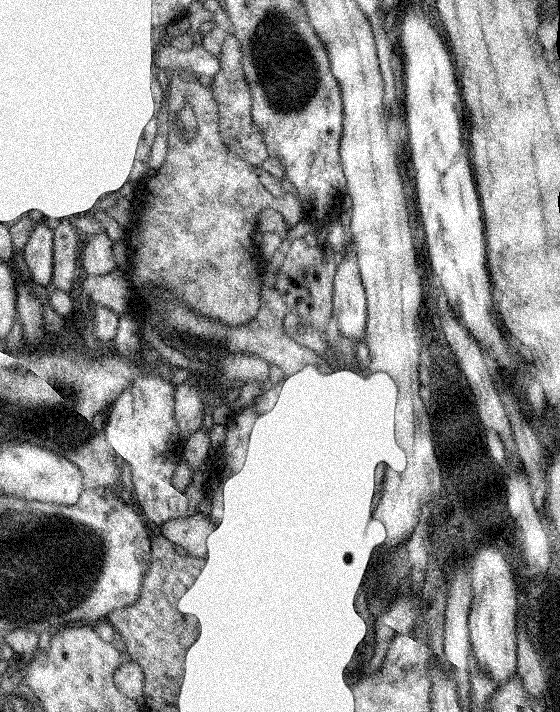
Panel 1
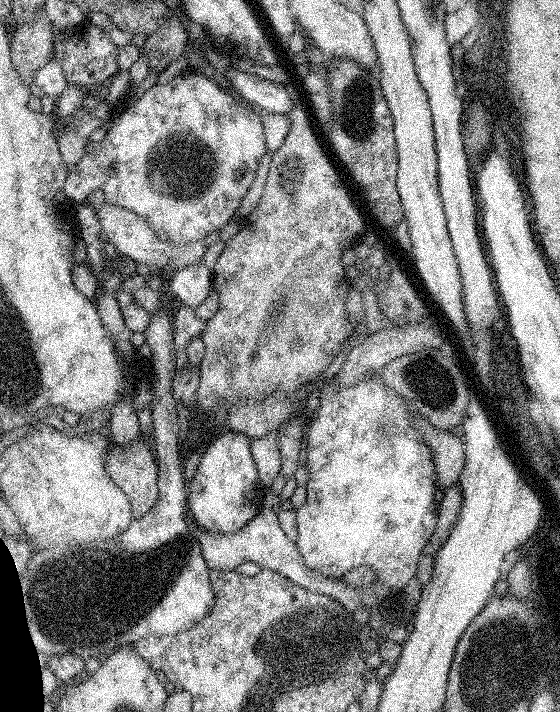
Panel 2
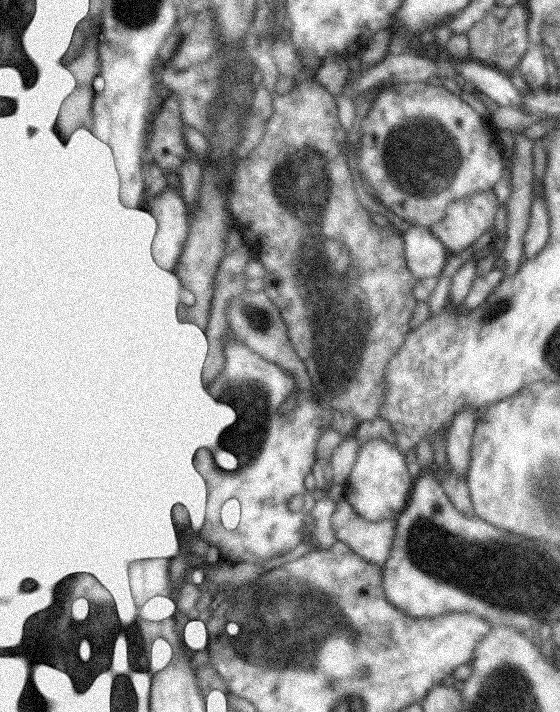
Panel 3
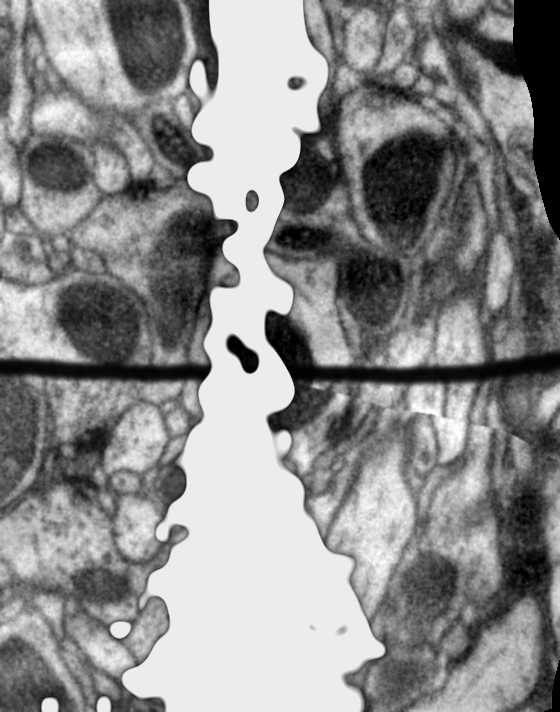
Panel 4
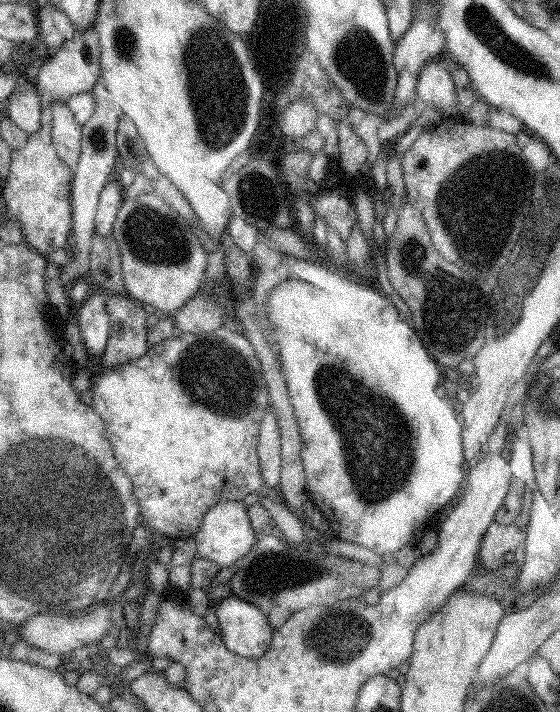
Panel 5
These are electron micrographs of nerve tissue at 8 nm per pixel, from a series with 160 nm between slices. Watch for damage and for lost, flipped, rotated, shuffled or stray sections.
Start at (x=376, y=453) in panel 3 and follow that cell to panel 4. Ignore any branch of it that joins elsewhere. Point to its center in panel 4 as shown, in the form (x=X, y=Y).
(x=137, y=444)

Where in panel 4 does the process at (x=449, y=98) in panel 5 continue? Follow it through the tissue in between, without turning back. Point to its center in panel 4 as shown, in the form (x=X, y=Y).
(x=365, y=45)

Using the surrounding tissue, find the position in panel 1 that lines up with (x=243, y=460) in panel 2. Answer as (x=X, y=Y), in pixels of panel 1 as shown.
(x=157, y=422)

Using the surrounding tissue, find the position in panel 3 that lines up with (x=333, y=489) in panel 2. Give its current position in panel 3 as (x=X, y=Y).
(x=276, y=484)

